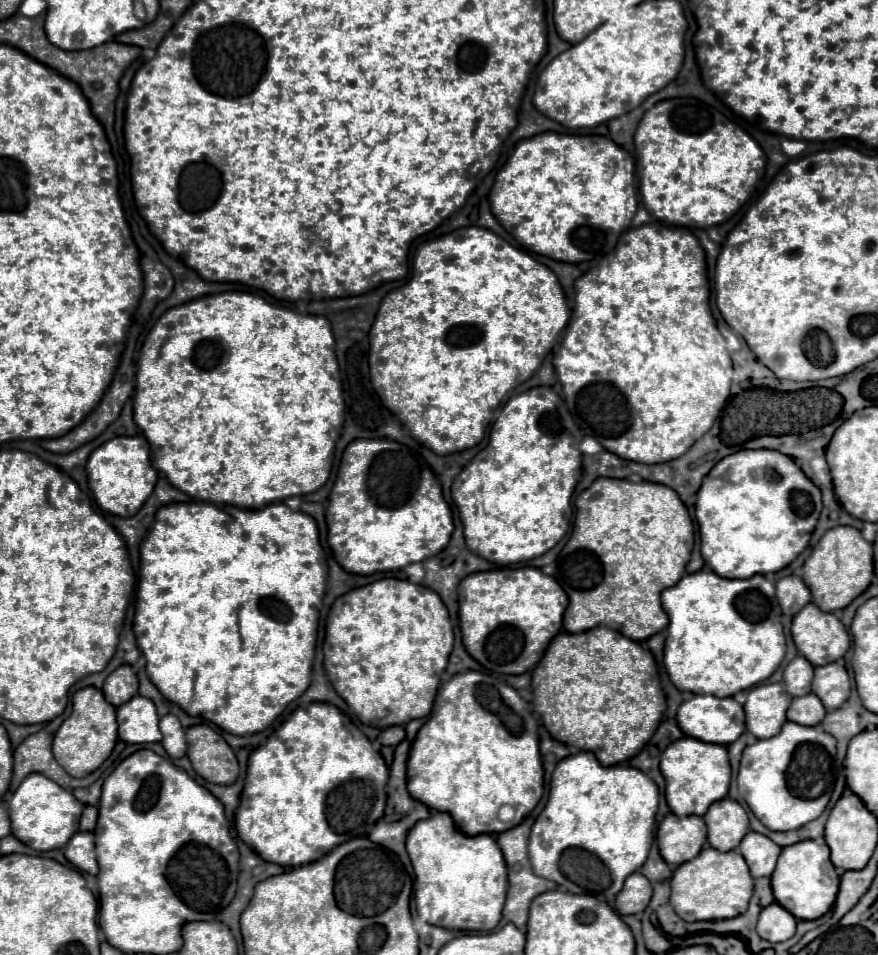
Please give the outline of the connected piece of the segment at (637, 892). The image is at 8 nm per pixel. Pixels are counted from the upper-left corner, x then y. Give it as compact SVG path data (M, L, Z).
M634 872L626 878L622 892L616 896L616 910L620 914L638 914L642 912L652 898L652 886L648 878L640 872Z

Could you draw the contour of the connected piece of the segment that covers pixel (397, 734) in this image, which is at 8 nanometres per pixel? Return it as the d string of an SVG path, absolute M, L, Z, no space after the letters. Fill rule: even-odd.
M390 726L390 728L384 728L378 736L378 742L382 746L398 746L400 742L404 740L404 728L402 726Z

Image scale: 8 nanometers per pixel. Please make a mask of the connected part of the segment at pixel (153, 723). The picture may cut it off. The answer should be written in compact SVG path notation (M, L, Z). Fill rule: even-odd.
M134 696L116 708L118 716L118 736L130 744L150 744L160 742L162 732L158 728L156 706L146 696Z

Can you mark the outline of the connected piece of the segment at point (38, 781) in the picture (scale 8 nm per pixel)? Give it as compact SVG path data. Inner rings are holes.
M30 774L18 786L8 804L12 834L26 846L40 852L62 848L72 838L72 834L78 832L78 818L82 814L82 808L84 804L78 802L70 790L64 790L44 774Z

